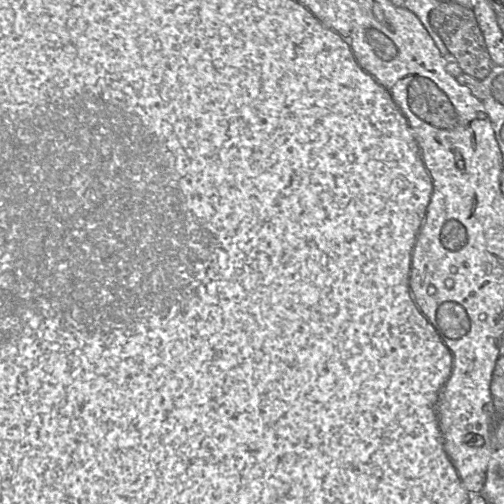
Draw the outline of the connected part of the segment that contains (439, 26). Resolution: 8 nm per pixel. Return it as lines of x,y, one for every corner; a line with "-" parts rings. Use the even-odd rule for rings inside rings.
441,2
430,12
429,22
464,74
480,81
489,75
495,64
488,53
483,33
472,9
457,2

